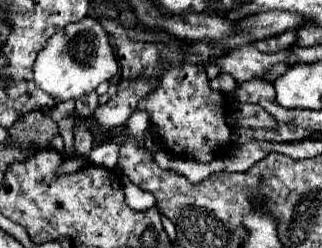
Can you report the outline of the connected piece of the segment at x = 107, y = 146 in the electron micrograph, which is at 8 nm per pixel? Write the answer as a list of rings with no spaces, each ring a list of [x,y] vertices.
[[[120,137],[118,141],[114,141],[114,139],[104,141],[102,145],[98,145],[98,147],[94,147],[94,149],[90,151],[88,161],[94,163],[94,165],[102,165],[102,167],[114,169],[116,159],[118,159],[118,149],[120,149],[120,143],[122,143],[122,141],[124,141],[124,137]]]

